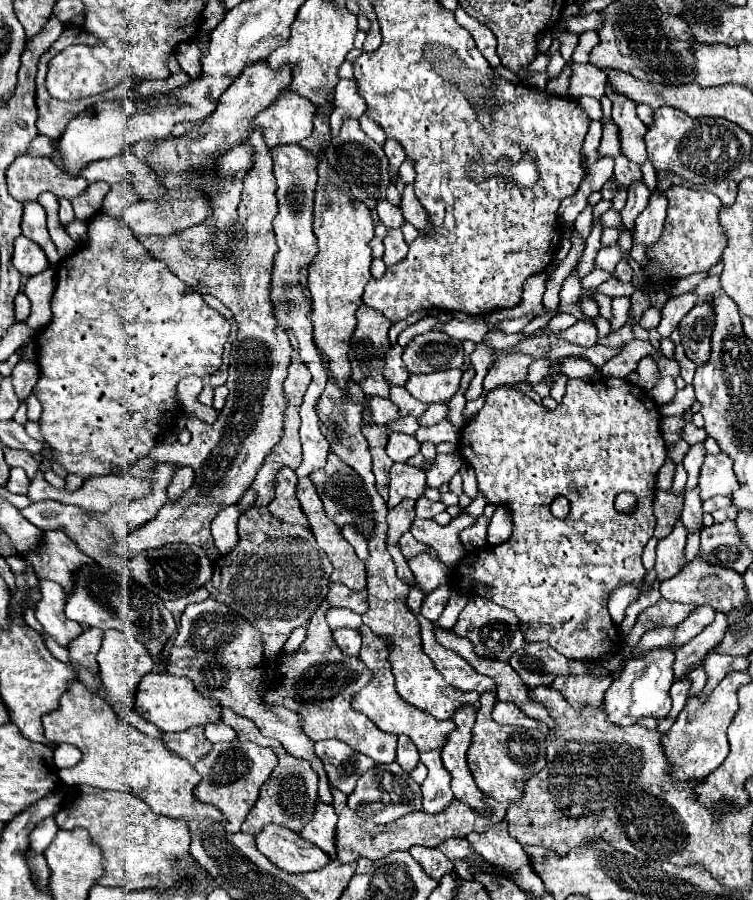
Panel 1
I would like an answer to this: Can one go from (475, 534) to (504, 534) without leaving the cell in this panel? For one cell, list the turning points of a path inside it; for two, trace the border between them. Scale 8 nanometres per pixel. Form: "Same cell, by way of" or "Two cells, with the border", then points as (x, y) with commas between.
Two cells, with the border (487, 546), (487, 530), (490, 524), (490, 519), (492, 519), (492, 515), (494, 515), (496, 511), (497, 504)

